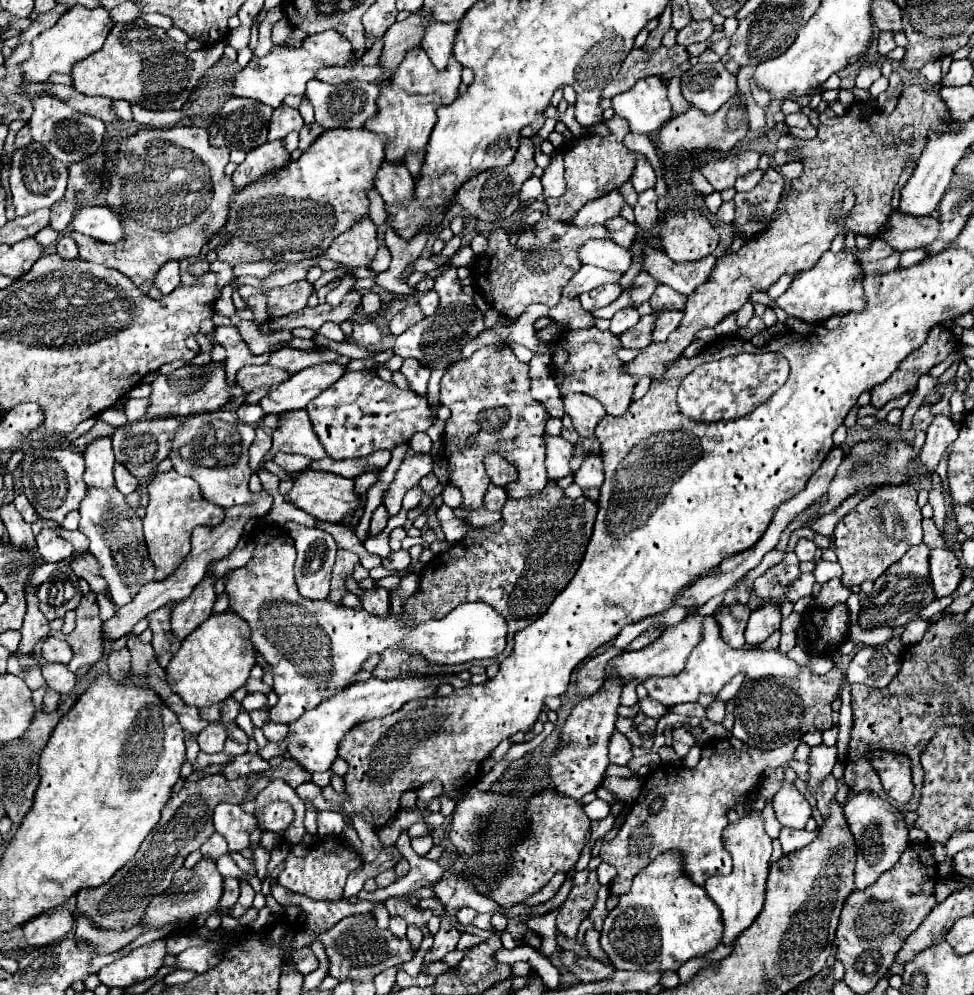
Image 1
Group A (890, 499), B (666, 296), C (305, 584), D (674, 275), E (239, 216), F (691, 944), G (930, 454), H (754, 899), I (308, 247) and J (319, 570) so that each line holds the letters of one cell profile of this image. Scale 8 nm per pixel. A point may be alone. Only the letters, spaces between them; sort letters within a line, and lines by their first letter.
A
B
C J
D
E I
F
G
H

